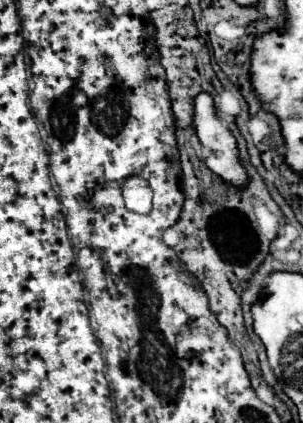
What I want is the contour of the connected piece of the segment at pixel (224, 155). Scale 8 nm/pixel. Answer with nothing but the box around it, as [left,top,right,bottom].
[193,92,247,186]

